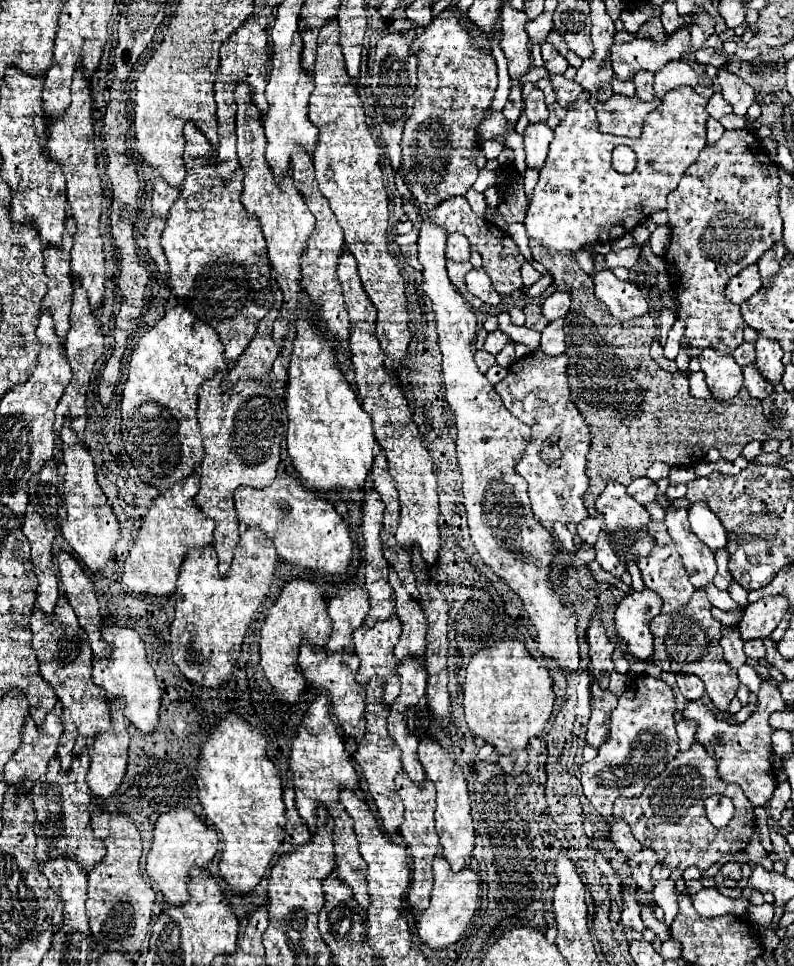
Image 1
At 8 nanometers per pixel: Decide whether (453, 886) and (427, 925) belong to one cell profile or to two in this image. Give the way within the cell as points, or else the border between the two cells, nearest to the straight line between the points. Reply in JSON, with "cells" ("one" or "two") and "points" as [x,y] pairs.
{"cells":"one","points":[[437,907]]}

